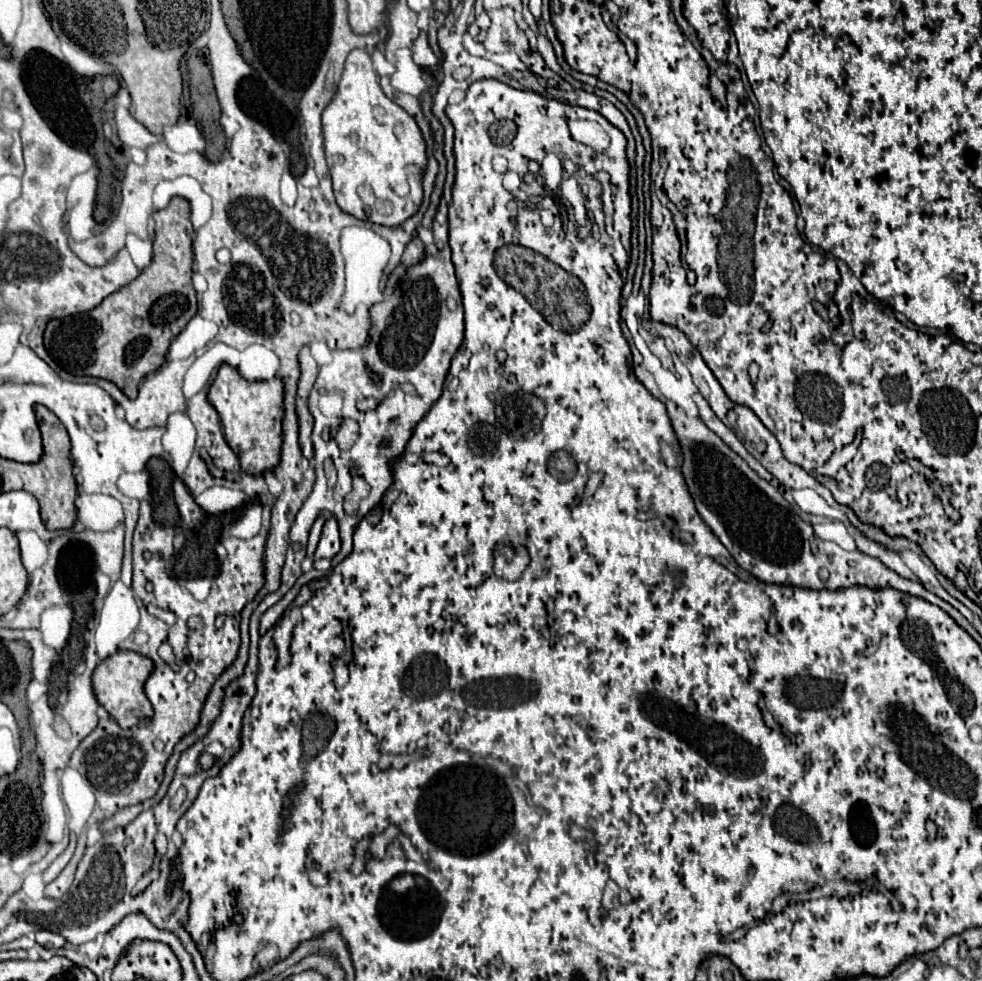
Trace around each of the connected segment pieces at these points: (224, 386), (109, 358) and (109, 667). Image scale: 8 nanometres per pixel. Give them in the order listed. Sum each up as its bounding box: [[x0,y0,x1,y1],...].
[[208,364,284,474],[44,198,196,400],[92,650,154,728]]

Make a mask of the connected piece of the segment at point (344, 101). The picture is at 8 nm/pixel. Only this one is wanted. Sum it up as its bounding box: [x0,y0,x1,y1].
[322,48,426,226]

